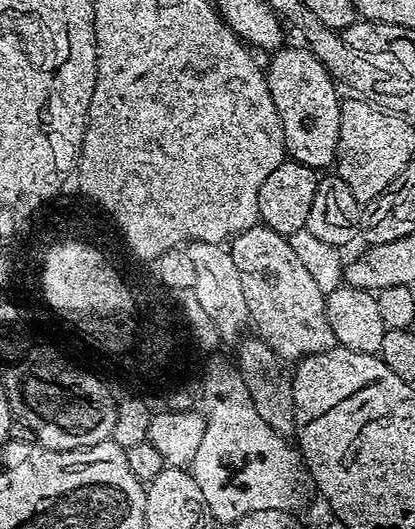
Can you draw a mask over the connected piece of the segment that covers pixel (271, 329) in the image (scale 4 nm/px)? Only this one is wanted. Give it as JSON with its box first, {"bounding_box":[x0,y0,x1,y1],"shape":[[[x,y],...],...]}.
{"bounding_box":[229,222,336,362],"shape":[[[260,222],[234,237],[230,241],[229,251],[241,274],[241,290],[245,290],[247,315],[253,328],[255,324],[259,331],[256,332],[258,339],[275,349],[284,361],[298,362],[304,356],[327,352],[336,347],[336,343],[329,326],[325,296],[287,239]]]}

